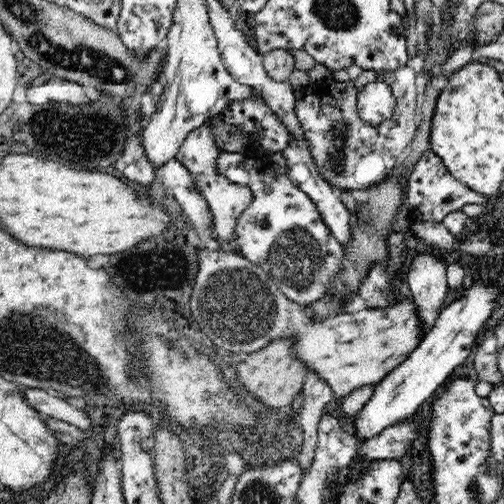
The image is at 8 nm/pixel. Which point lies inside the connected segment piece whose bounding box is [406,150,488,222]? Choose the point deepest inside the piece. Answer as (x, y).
(432, 192)

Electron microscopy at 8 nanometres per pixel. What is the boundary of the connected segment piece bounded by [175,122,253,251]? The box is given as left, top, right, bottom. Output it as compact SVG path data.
M207 122L201 127L190 131L186 135L182 146L180 146L175 159L189 170L193 181L196 183L198 192L208 203L209 211L213 218L213 232L215 232L215 237L217 238L217 242L219 242L219 248L222 251L237 251L234 226L238 222L238 218L250 206L253 194L248 187L242 185L240 182L228 180L226 175L218 173L216 158L218 158L218 154L222 150L217 147L214 135L211 132L212 129L208 127Z

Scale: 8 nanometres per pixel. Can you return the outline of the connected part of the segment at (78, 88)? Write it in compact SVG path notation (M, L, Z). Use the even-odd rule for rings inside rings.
M66 79L48 80L42 86L32 86L26 90L26 100L30 104L42 105L66 100L70 104L86 104L92 101L92 90Z

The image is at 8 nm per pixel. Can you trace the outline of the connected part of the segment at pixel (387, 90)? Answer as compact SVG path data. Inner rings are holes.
M382 77L364 85L358 93L357 109L359 116L372 126L378 126L381 122L392 118L395 106L394 93Z

